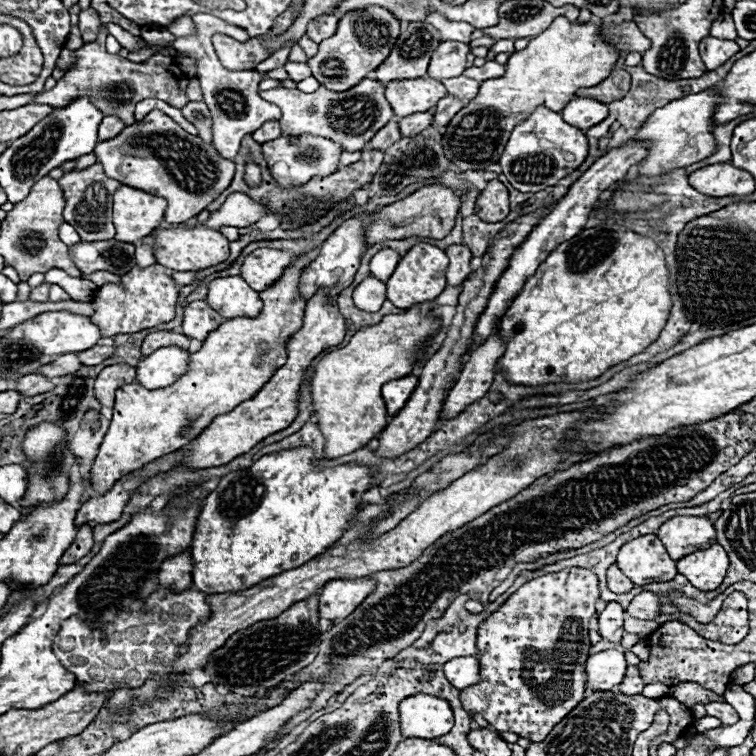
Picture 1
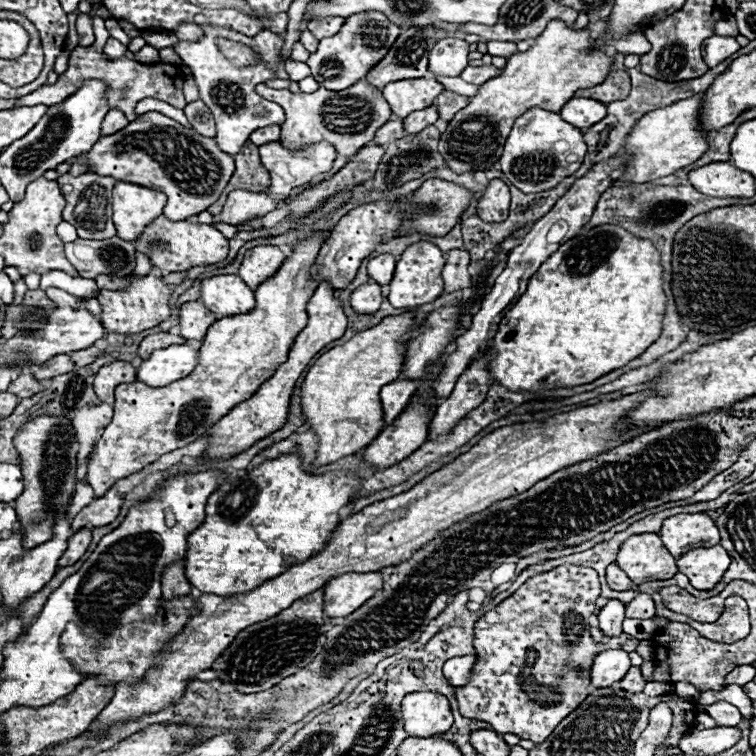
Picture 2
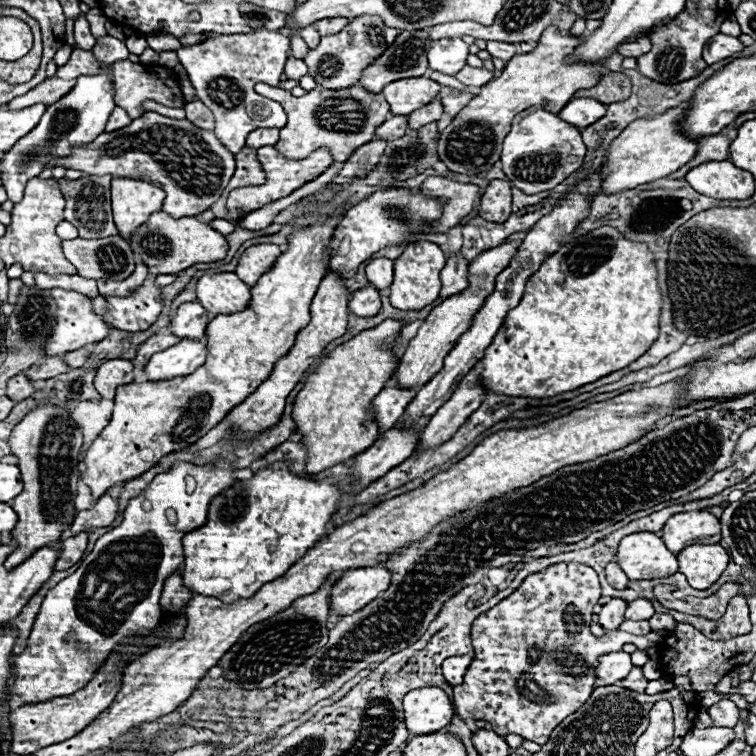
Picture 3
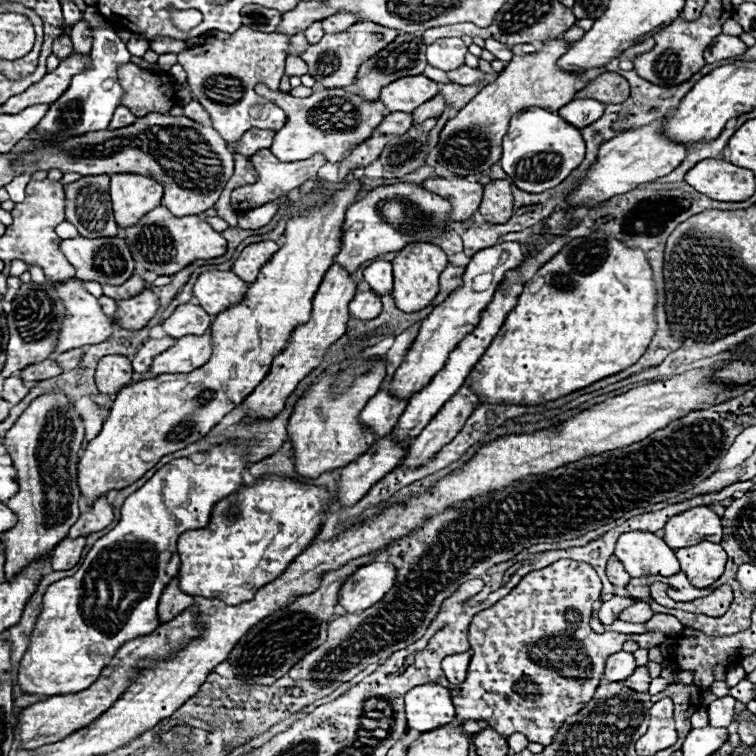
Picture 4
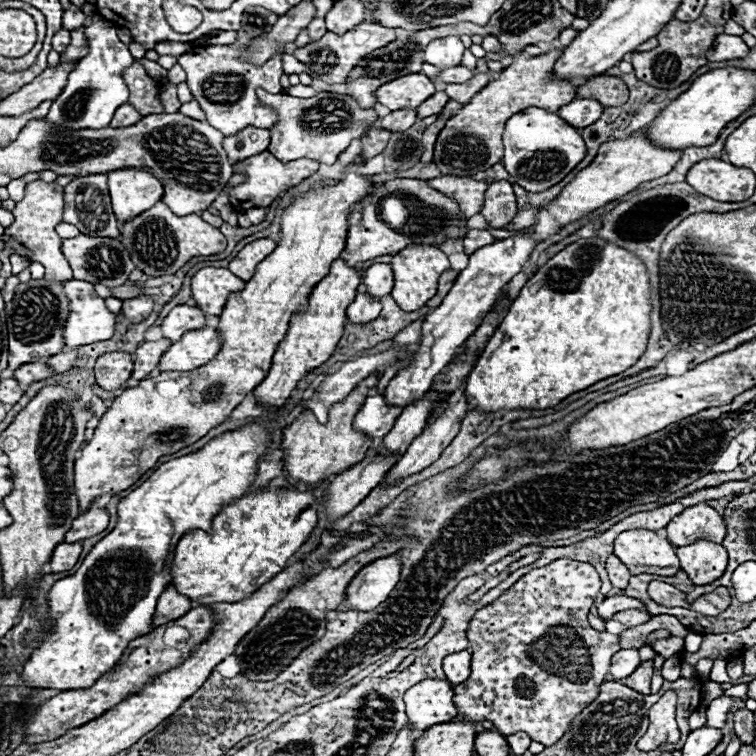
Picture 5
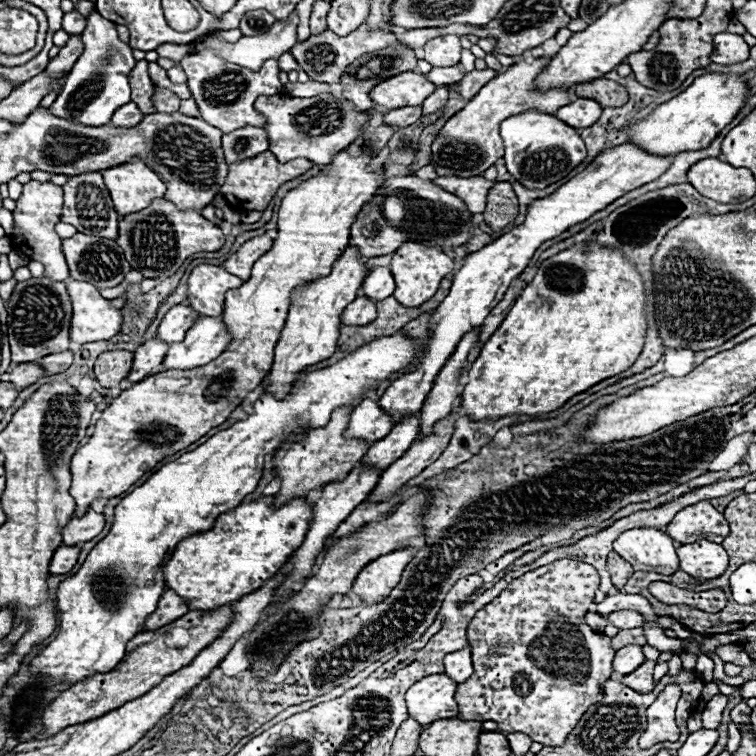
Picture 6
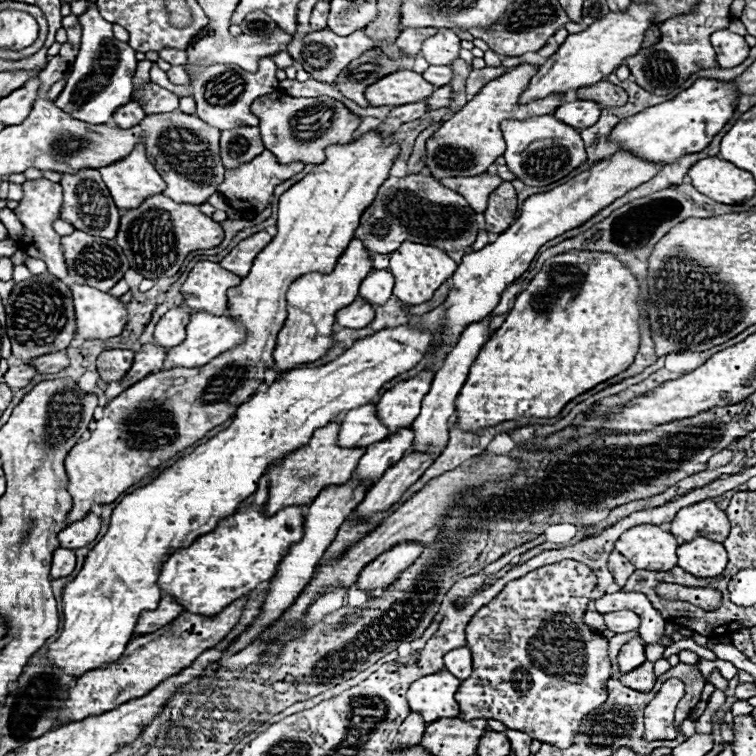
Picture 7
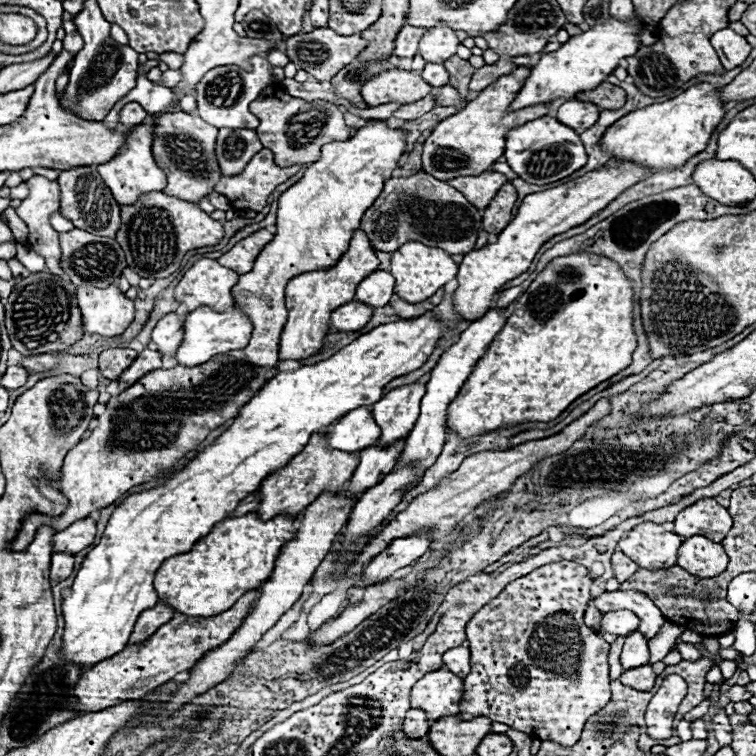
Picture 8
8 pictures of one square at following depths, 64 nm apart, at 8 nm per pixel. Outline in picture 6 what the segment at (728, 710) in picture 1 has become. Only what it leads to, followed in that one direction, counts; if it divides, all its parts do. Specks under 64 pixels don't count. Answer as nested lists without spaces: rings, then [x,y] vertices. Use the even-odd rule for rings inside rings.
[[[718,694],[714,696],[708,704],[706,704],[706,710],[702,712],[702,728],[718,728],[720,722],[722,722],[722,712],[728,704],[728,696],[724,694]]]

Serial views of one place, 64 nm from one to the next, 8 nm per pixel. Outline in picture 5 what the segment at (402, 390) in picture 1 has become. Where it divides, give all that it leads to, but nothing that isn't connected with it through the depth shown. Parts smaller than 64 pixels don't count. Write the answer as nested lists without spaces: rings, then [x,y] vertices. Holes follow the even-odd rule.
[[[382,394],[368,396],[354,418],[354,428],[358,432],[368,434],[370,438],[384,438],[392,430],[400,414],[402,408],[390,408]]]

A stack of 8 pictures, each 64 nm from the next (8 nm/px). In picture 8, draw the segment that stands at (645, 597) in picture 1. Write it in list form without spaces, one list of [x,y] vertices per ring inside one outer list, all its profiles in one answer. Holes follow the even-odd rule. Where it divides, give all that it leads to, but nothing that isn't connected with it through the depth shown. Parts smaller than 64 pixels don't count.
[[[616,610],[616,612],[606,612],[602,616],[602,632],[610,632],[616,636],[628,636],[630,632],[638,630],[638,618],[630,610]]]

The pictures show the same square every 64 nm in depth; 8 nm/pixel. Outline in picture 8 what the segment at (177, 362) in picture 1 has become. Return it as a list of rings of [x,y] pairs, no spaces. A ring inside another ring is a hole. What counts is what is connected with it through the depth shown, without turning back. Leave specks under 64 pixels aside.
[[[202,306],[202,308],[192,310],[186,316],[184,332],[186,332],[184,340],[178,346],[174,358],[178,360],[180,366],[200,366],[200,364],[206,364],[216,354],[244,348],[250,340],[252,326],[250,326],[250,320],[246,318],[246,314],[242,314],[238,308],[230,308],[226,312],[214,312],[212,308]]]

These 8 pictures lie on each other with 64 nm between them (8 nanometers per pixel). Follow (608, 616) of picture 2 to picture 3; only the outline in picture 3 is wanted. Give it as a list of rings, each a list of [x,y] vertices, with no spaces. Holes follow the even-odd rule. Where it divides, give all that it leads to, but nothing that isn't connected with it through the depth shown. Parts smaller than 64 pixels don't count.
[[[612,598],[608,604],[602,606],[600,616],[600,626],[606,630],[618,630],[618,626],[624,622],[624,608],[626,602],[620,598]]]

